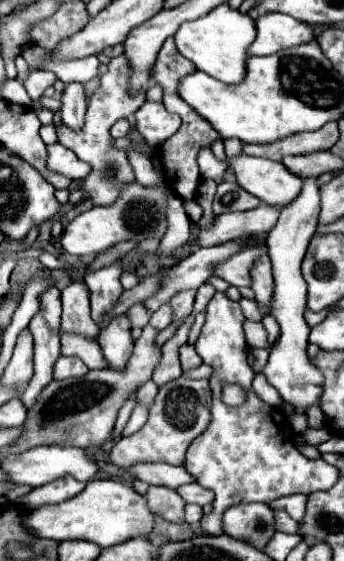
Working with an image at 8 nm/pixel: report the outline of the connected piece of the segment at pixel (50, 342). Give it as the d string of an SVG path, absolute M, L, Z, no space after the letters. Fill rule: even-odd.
M50 287L40 295L40 311L28 325L34 335L34 377L22 393L22 403L28 409L34 405L42 387L50 383L52 367L60 357L60 315L60 291Z

